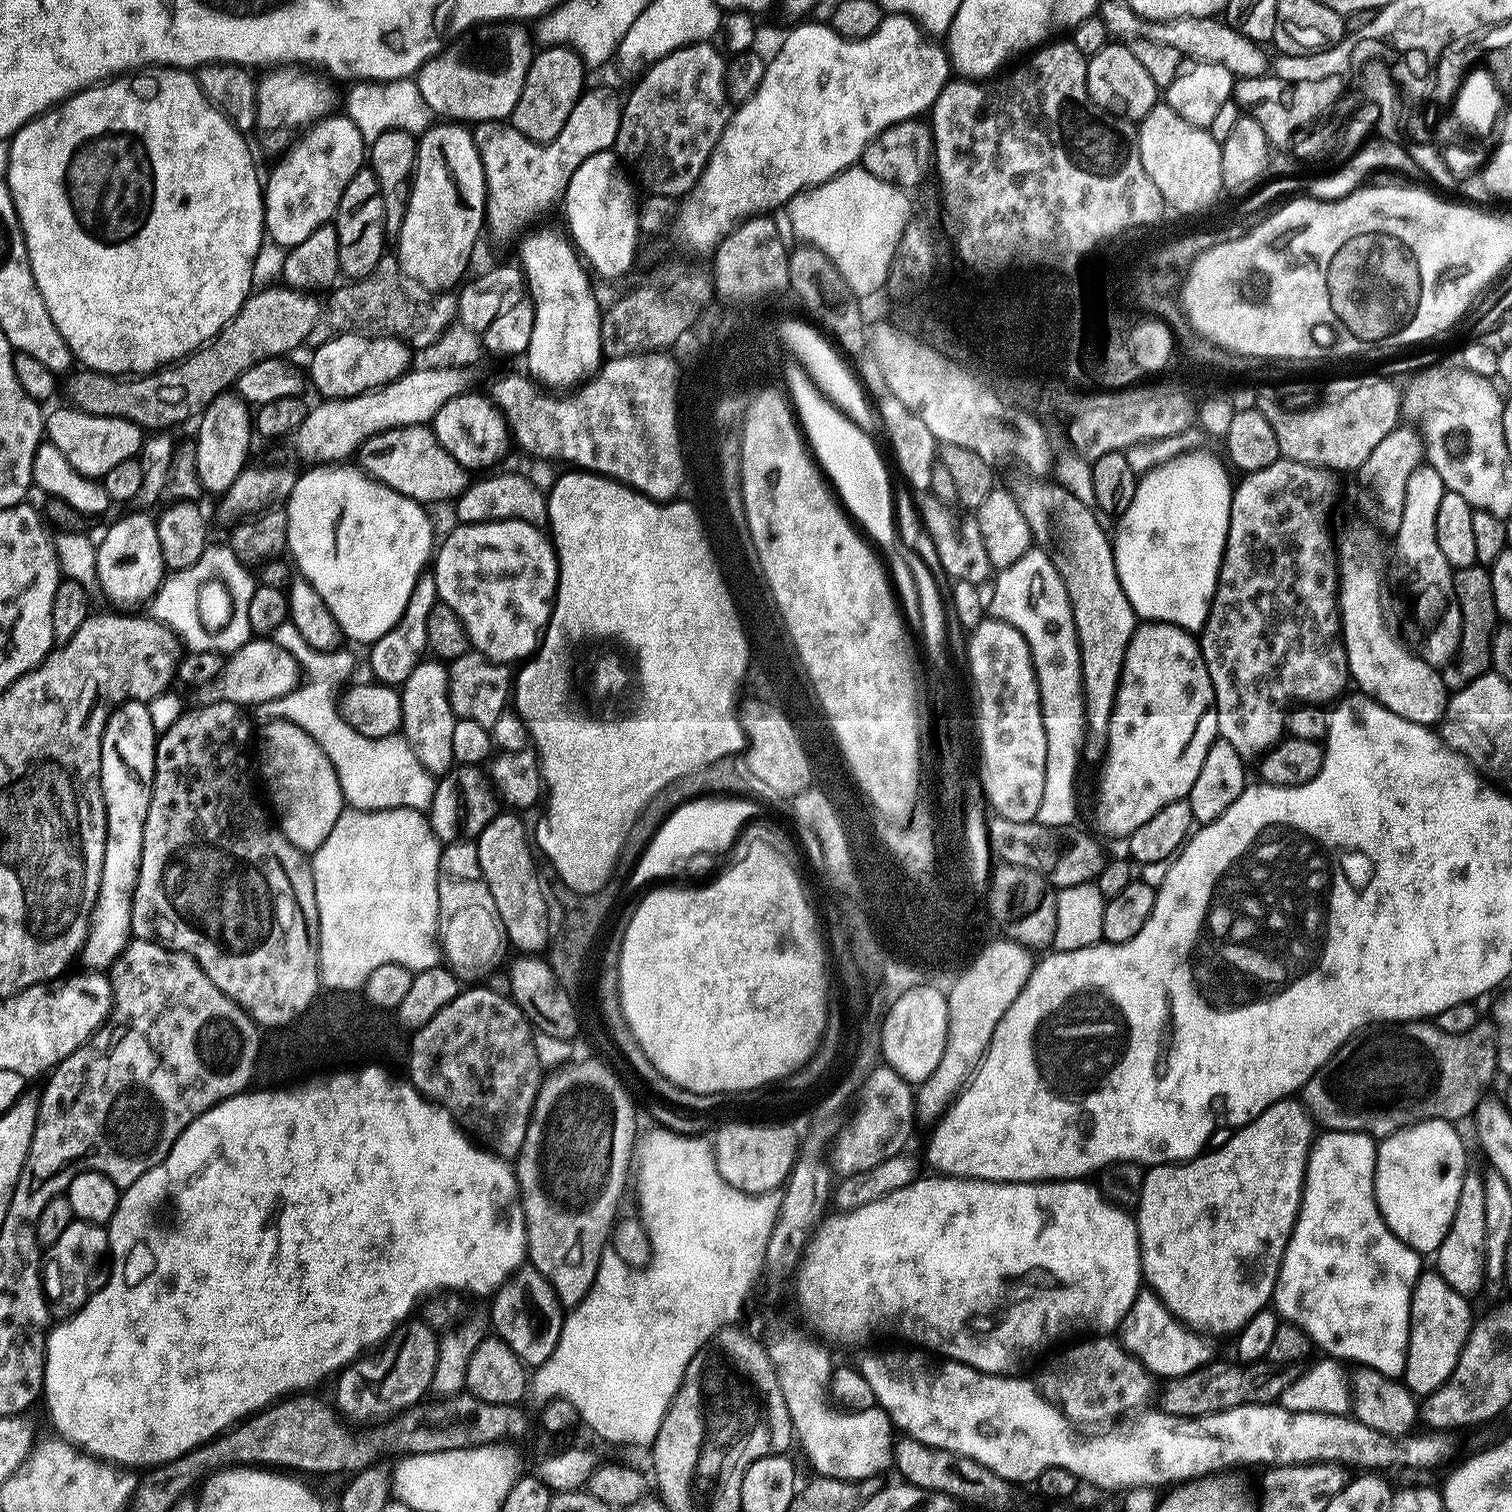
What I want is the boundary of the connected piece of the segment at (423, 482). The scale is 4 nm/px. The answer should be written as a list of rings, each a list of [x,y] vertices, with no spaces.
[[[405,426],[379,432],[360,445],[359,456],[359,467],[367,475],[411,500],[450,500],[470,483],[469,473],[440,445],[436,433],[428,426]]]

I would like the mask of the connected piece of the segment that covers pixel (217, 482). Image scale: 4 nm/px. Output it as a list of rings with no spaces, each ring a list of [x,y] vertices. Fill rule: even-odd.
[[[234,394],[219,396],[204,409],[199,424],[200,429],[196,432],[194,443],[200,487],[205,493],[223,494],[249,463],[248,443],[254,440],[254,424],[250,419],[249,405]]]

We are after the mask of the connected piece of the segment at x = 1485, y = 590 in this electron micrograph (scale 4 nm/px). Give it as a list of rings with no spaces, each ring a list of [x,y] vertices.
[[[1477,563],[1455,569],[1450,592],[1462,610],[1462,638],[1456,658],[1444,665],[1442,675],[1445,688],[1459,690],[1492,668],[1492,634],[1498,627],[1498,617],[1494,606],[1491,571]]]

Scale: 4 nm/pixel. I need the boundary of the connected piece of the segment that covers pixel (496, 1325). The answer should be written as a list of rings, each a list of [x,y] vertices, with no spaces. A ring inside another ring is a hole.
[[[521,1267],[496,1289],[491,1300],[490,1324],[495,1335],[504,1340],[526,1366],[545,1364],[550,1354],[554,1354],[554,1346],[558,1346],[566,1315],[547,1278],[534,1267]]]

